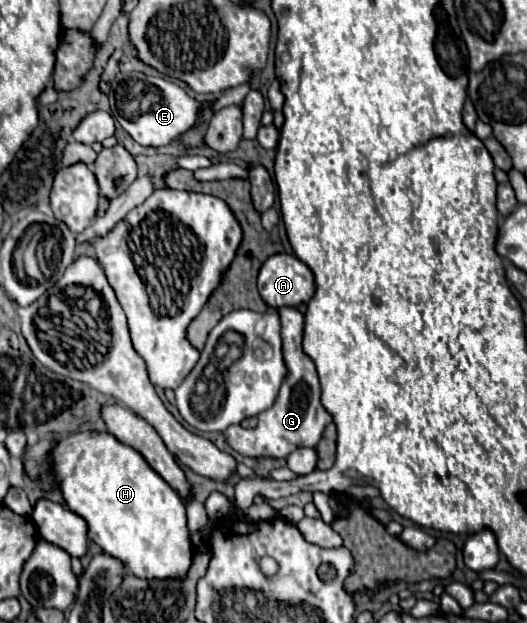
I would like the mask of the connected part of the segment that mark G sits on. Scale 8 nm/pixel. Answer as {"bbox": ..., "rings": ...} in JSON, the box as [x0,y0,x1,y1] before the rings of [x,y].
{"bbox":[226,307,332,459],"rings":[[[282,307],[278,309],[278,313],[282,321],[282,353],[288,367],[288,375],[280,387],[278,401],[258,415],[258,425],[254,429],[244,429],[236,425],[226,429],[226,441],[230,443],[230,447],[250,457],[284,459],[290,451],[298,447],[314,447],[320,441],[324,427],[332,421],[330,413],[320,403],[320,383],[316,367],[312,359],[302,351],[304,315],[294,307]]]}

